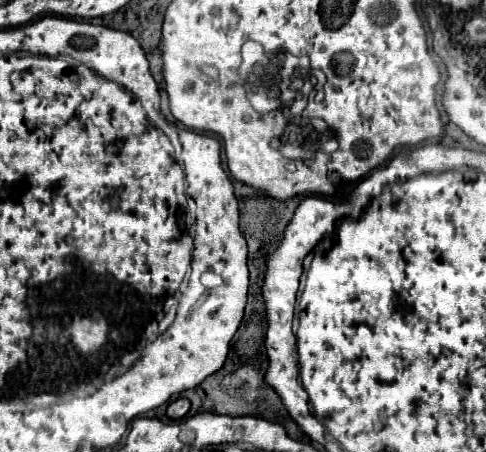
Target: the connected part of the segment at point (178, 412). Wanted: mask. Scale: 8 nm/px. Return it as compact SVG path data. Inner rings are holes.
M178 398L178 400L174 400L174 402L168 405L166 414L168 414L170 418L174 418L174 420L180 420L180 418L186 416L188 410L190 410L190 402L188 402L186 398Z

